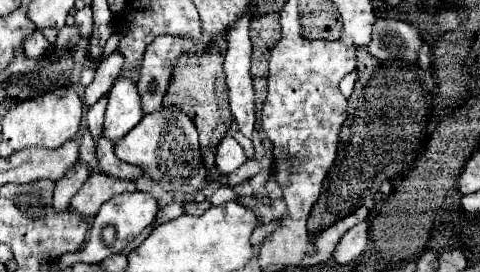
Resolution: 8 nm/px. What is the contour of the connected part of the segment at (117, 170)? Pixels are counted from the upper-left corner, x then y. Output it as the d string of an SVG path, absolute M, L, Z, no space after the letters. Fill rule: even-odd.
M103 133L99 135L99 139L95 143L95 151L97 151L99 169L103 173L113 175L113 177L123 177L123 179L137 179L137 177L141 177L143 171L139 167L117 159L117 155L113 151L113 143L109 143L109 139L103 137Z

